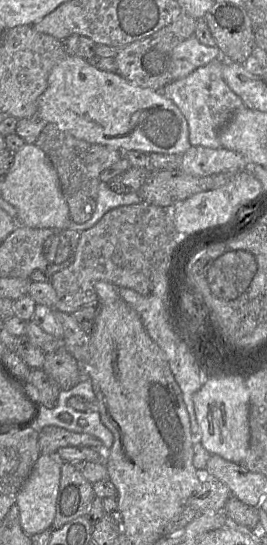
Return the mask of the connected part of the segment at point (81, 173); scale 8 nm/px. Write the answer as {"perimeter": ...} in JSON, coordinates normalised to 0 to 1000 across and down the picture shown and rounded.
{"perimeter":[[[202,228],[165,233],[131,266],[184,288],[213,314],[228,349],[258,380],[262,402],[288,411],[326,407],[360,382],[375,319],[446,295],[461,279],[288,255]]]}

